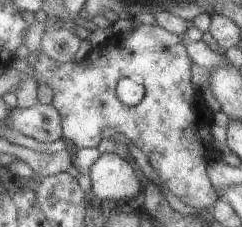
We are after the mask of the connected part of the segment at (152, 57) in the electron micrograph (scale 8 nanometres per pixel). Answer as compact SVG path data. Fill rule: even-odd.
M141 25L122 34L115 47L104 44L93 47L80 62L59 63L51 59L44 51L30 52L25 58L32 66L40 84L48 84L55 90L53 105L63 118L63 134L77 147L97 147L102 140L104 128L116 129L130 139L132 144L142 151L164 185L180 201L196 209L210 210L221 198L216 194L208 166L219 160L220 152L214 146L212 113L200 99L200 92L192 86L193 58L189 55L184 38L170 32L160 25ZM130 78L146 87L145 97L135 106L126 105L119 97L117 88L119 80Z

